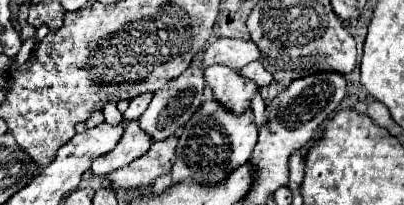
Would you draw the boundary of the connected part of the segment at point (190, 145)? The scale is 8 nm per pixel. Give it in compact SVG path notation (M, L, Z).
M207 100L201 108L189 118L179 136L179 144L175 150L175 164L171 170L173 182L181 182L187 178L201 180L201 184L217 184L217 180L225 180L233 168L249 162L251 150L257 142L257 128L253 118L253 108L243 112L241 116L233 116L233 112L225 112L217 100Z

